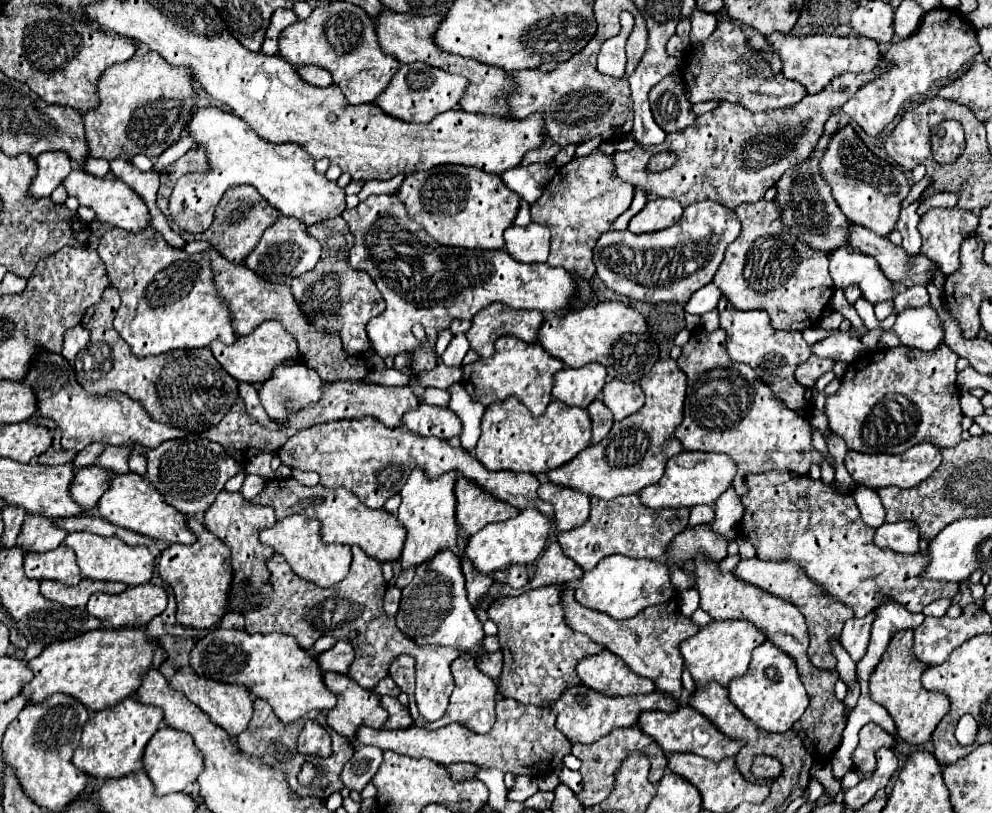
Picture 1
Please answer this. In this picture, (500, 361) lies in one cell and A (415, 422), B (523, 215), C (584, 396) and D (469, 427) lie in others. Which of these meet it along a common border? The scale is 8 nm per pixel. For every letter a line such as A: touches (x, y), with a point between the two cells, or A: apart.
A: apart
B: apart
C: touches (552, 381)
D: touches (471, 397)

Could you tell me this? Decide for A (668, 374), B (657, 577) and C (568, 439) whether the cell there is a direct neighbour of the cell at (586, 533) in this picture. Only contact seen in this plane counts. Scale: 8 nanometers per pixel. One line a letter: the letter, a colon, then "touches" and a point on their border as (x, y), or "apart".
A: touches (614, 498)
B: touches (624, 555)
C: apart

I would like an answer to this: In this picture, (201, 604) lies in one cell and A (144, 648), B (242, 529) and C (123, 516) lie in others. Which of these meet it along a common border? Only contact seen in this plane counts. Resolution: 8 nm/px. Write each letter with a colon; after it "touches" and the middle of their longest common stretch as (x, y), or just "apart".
A: apart
B: touches (230, 560)
C: touches (190, 531)

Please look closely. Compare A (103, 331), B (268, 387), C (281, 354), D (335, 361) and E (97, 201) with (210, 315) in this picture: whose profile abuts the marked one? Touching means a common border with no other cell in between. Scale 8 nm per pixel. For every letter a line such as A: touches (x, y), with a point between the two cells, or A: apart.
A: touches (126, 340)
B: apart
C: touches (222, 342)
D: touches (218, 296)
E: touches (128, 230)

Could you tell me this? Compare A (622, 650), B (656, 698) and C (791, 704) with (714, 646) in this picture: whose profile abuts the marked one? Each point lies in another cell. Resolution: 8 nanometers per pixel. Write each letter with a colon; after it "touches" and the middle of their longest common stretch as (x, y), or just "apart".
A: touches (682, 641)
B: apart
C: touches (748, 664)

